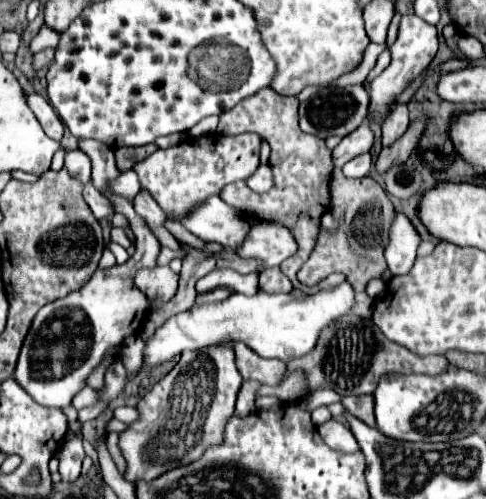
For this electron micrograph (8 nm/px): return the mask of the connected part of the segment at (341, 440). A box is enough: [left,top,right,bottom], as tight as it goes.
[319,419,359,453]

